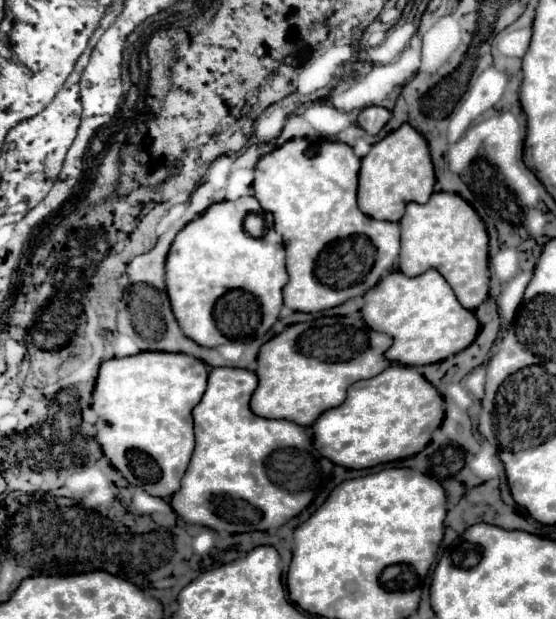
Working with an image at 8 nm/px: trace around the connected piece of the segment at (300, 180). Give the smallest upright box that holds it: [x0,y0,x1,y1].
[252,139,400,313]

